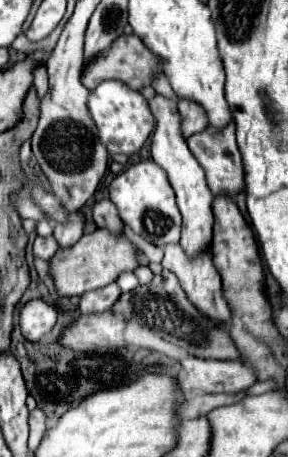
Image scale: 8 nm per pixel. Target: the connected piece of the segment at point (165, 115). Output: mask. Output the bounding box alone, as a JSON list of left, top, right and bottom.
[149,95,213,255]

